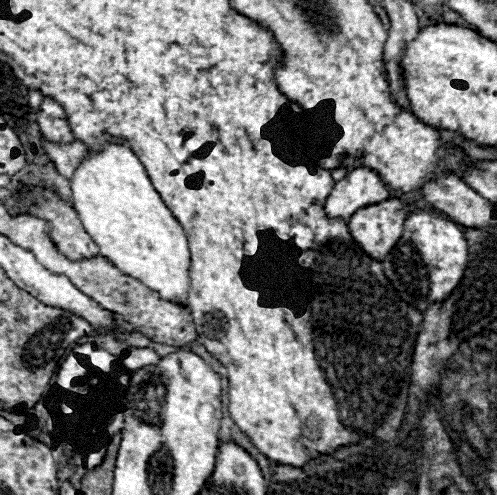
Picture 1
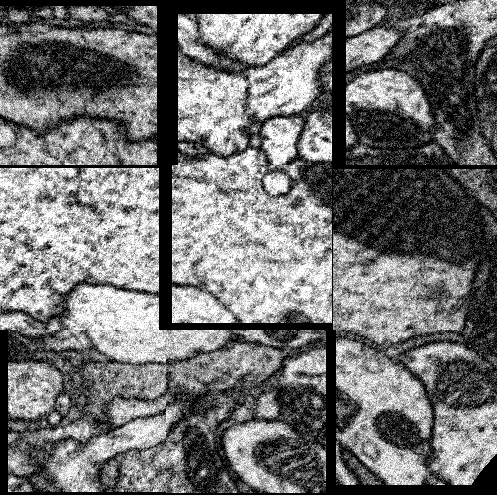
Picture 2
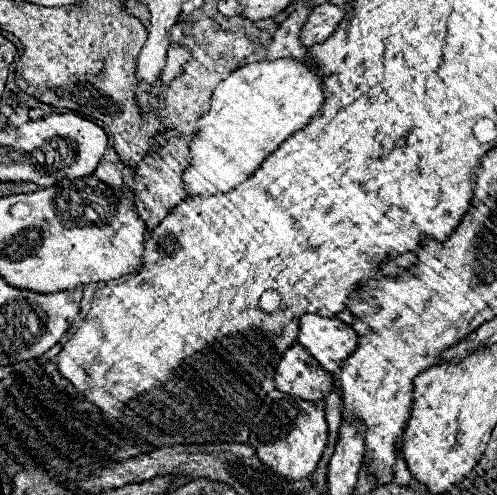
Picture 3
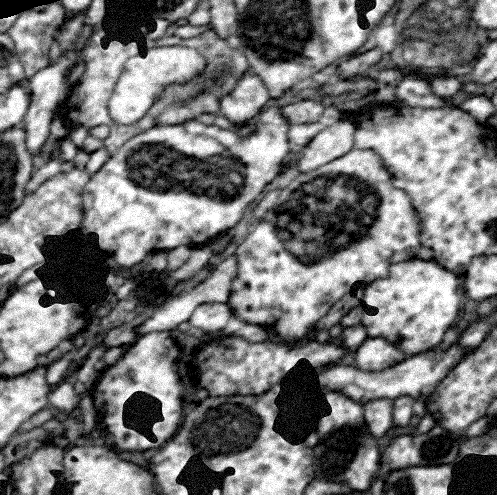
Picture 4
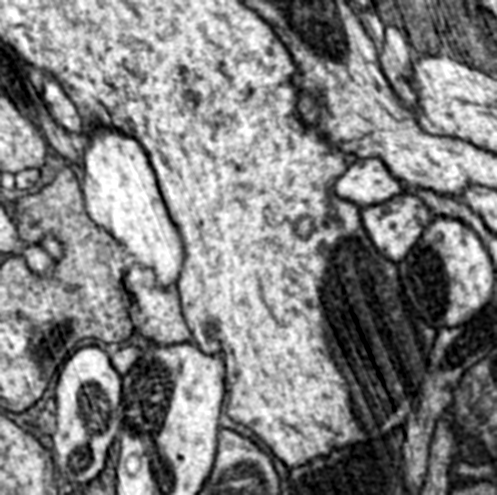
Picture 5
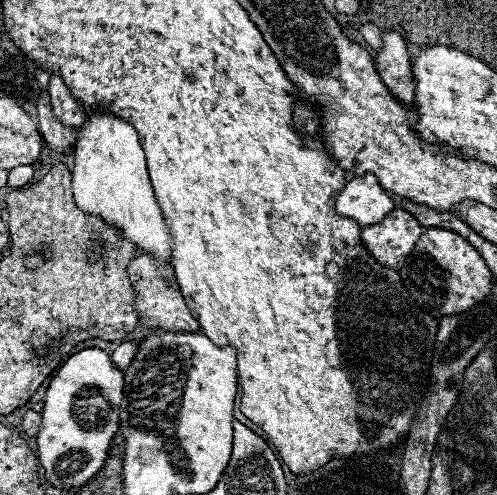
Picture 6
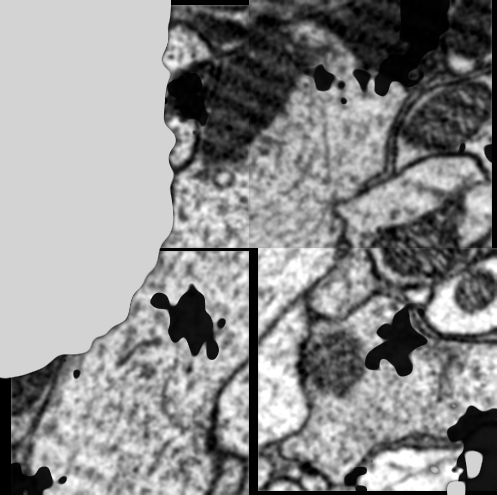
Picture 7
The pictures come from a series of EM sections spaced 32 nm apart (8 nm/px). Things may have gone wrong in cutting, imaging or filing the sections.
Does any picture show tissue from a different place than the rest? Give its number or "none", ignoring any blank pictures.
4

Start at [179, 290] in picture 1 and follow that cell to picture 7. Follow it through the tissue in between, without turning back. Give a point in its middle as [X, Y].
[266, 395]

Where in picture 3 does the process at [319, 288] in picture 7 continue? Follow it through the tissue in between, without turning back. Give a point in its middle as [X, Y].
[158, 185]

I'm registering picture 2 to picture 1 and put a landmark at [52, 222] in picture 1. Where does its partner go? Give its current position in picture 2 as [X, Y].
[122, 387]

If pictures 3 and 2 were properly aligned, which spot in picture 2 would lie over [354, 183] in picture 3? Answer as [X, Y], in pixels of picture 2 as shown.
[128, 213]

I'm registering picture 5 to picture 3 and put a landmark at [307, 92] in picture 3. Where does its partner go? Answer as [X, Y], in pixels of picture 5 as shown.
[124, 154]

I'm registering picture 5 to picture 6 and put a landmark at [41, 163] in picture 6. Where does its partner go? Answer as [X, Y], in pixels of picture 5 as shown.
[48, 164]

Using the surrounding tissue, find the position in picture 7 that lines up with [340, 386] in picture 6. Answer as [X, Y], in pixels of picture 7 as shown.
[301, 104]

